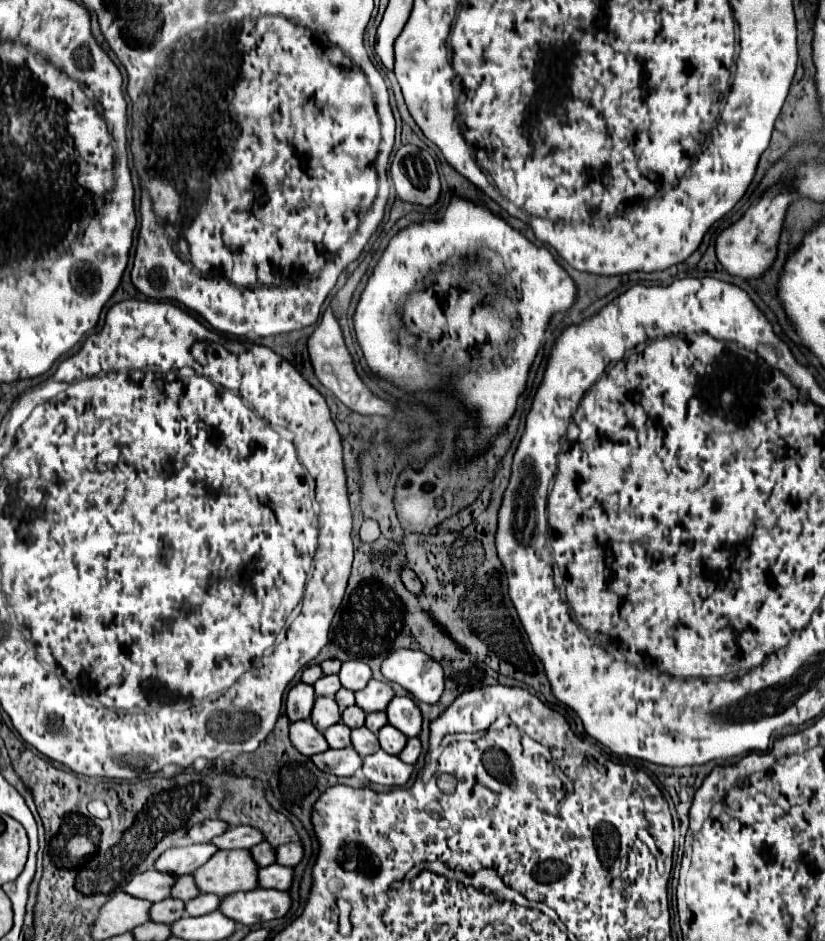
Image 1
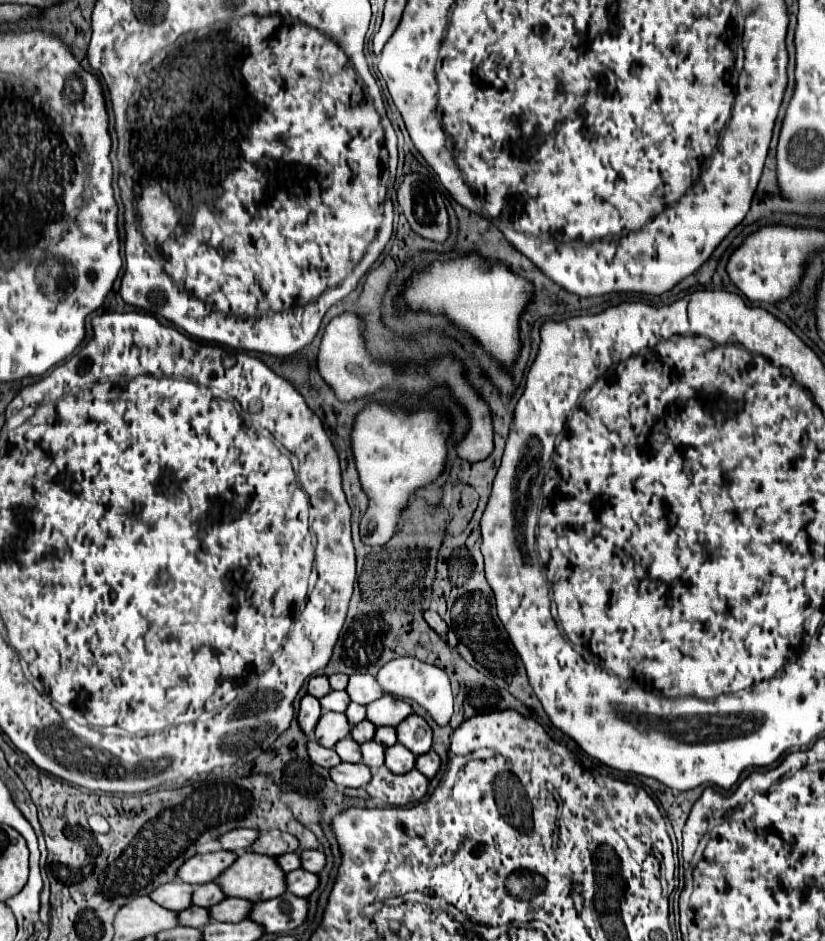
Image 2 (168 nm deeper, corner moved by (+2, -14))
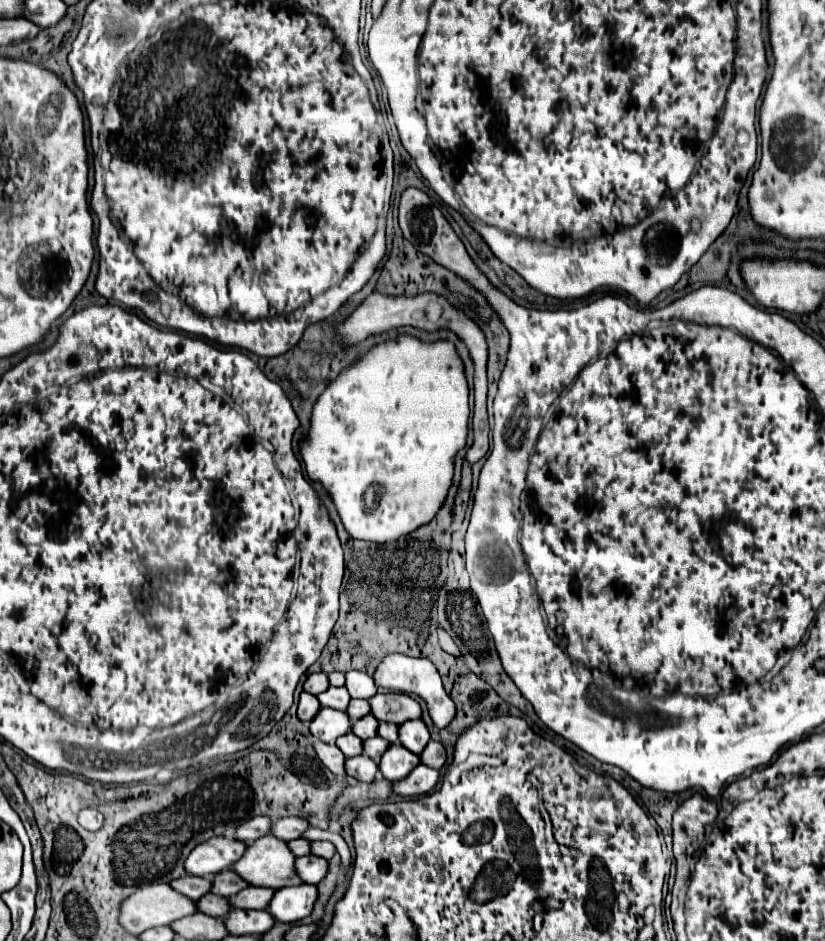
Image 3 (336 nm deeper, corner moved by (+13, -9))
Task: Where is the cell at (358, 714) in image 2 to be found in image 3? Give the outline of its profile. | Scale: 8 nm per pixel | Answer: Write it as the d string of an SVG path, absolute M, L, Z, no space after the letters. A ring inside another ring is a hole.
M352 699L350 705L348 705L348 709L346 709L346 713L350 715L352 721L358 721L358 719L362 719L364 715L370 713L370 703L368 703L366 699Z

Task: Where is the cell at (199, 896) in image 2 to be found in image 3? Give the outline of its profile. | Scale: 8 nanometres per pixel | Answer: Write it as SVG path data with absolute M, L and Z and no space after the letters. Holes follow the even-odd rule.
M232 869L218 873L212 879L212 893L216 895L224 895L224 897L236 897L244 887L248 887L250 883L242 881L242 877L238 877L238 873L234 873Z

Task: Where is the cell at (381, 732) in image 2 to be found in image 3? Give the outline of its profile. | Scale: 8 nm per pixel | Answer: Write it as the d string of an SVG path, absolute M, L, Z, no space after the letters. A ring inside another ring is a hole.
M380 723L378 735L384 737L386 741L390 741L390 743L398 743L398 725L394 725L394 723Z

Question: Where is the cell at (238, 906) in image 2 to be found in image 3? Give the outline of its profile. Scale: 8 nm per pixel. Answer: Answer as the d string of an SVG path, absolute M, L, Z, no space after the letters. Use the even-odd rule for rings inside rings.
M246 887L242 889L234 899L230 899L232 907L240 909L266 909L270 903L270 897L274 897L274 889L262 889L262 887Z

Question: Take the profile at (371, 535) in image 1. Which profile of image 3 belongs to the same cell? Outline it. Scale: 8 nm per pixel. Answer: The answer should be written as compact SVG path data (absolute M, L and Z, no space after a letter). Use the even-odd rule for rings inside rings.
M398 335L396 339L388 339L384 343L370 347L362 357L358 357L354 363L350 363L346 369L342 369L336 379L328 381L326 389L322 391L322 395L316 399L316 403L312 407L308 435L304 439L300 439L298 447L300 447L302 461L306 465L308 477L326 489L326 493L330 495L330 499L342 519L342 525L350 533L350 537L370 541L370 543L392 543L398 537L408 535L424 525L428 525L436 517L436 513L442 509L446 495L452 487L452 479L454 479L454 459L456 459L458 451L466 447L466 441L468 441L468 419L470 419L468 381L466 381L464 363L458 355L456 345L450 341L442 341L442 339L434 341L434 343L424 343L412 335Z

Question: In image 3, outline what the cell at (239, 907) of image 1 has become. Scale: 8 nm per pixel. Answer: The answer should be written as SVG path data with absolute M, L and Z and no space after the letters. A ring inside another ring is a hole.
M298 885L298 887L286 887L278 889L276 895L272 897L268 911L284 923L300 921L308 917L314 909L314 903L318 899L318 889L316 885Z

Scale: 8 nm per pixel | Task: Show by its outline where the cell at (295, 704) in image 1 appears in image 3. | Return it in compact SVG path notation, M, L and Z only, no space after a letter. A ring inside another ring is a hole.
M302 693L300 695L300 703L298 703L298 717L302 721L312 721L316 717L316 713L322 709L320 701L316 695L310 695L310 693Z

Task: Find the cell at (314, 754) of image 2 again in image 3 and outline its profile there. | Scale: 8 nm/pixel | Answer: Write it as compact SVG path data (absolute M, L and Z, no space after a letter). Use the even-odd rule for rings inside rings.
M316 741L314 743L314 749L320 757L320 761L336 775L342 775L348 779L346 771L344 771L344 761L346 761L346 755L342 755L342 751L336 747L336 745L328 745L324 741Z

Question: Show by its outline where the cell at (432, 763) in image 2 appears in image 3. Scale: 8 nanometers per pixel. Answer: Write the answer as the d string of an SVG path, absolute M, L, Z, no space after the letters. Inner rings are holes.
M430 741L426 745L426 749L422 751L420 755L422 763L428 765L428 767L434 767L434 769L442 769L444 763L446 763L446 749L440 741Z

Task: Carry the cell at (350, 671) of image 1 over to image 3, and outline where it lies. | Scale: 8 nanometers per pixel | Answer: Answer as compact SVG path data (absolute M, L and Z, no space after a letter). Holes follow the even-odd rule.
M362 671L346 673L346 689L348 689L350 697L356 697L356 699L370 699L378 691L374 679Z

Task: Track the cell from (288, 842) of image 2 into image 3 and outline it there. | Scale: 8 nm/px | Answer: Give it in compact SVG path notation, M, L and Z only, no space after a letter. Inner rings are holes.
M284 817L278 819L272 827L272 835L290 841L290 839L298 839L306 829L308 829L308 821L304 817Z

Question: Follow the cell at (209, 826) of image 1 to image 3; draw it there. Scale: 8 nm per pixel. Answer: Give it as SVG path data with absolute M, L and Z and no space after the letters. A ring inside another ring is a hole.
M254 817L236 829L236 839L252 843L258 837L264 837L266 833L270 833L270 825L272 825L270 817Z

